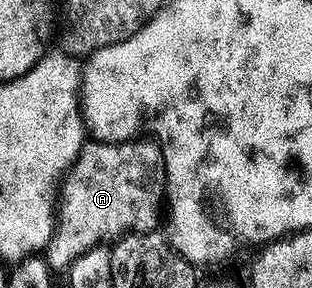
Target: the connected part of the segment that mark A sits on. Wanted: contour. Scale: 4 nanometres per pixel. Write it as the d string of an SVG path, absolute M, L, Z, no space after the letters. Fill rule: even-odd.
M139 139L139 147L127 157L131 163L121 163L121 167L107 163L93 165L91 159L93 157L85 157L85 161L78 161L79 167L71 168L71 176L62 186L57 227L47 246L50 270L68 270L76 257L107 240L105 238L116 239L130 231L153 231L158 228L157 220L160 217L162 220L165 160L156 141Z

